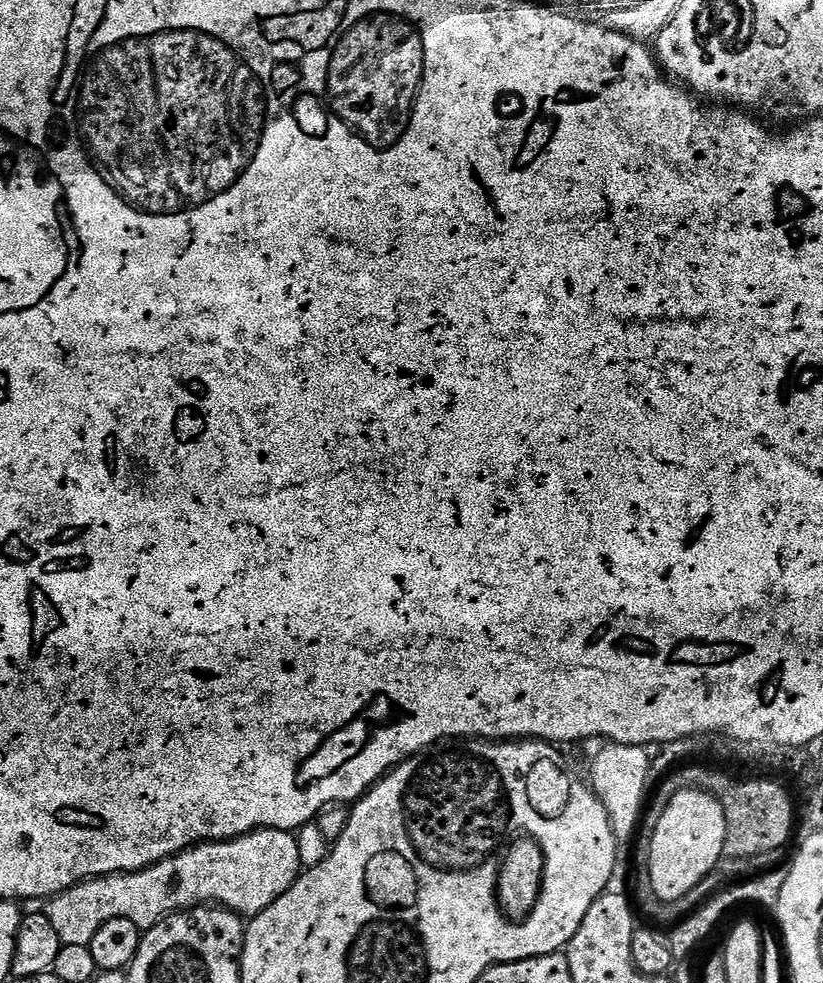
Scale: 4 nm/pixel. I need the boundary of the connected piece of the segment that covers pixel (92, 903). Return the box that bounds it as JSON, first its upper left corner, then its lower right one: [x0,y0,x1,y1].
[42,822,330,947]

